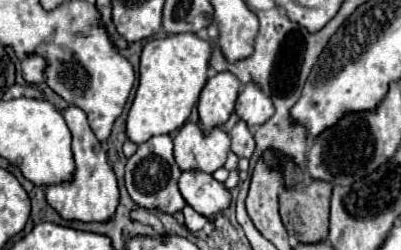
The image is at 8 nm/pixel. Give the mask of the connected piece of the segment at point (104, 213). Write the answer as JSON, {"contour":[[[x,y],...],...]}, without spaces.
{"contour":[[[69,107],[63,111],[63,117],[73,133],[73,155],[75,155],[75,177],[71,183],[47,187],[47,203],[65,219],[65,221],[81,221],[81,223],[107,223],[119,205],[119,185],[115,171],[107,159],[107,151],[103,143],[95,137],[87,123],[87,115],[79,107]]]}

